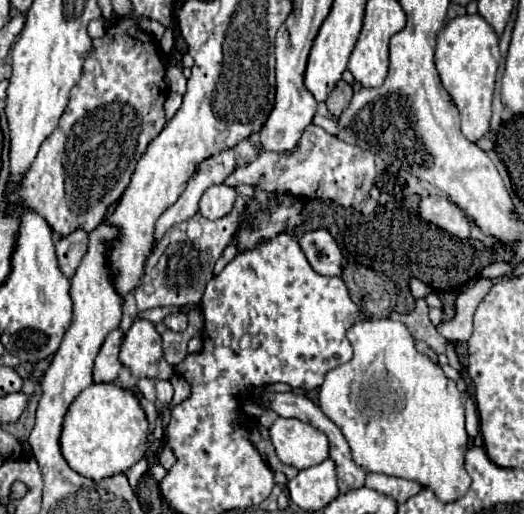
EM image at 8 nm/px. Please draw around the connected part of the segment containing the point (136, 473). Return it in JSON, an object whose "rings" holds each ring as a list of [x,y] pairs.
{"rings":[[[145,457],[129,470],[127,477],[133,489],[136,489],[138,485],[138,480],[140,480],[144,472],[148,470],[147,464],[148,464],[148,457]]]}

